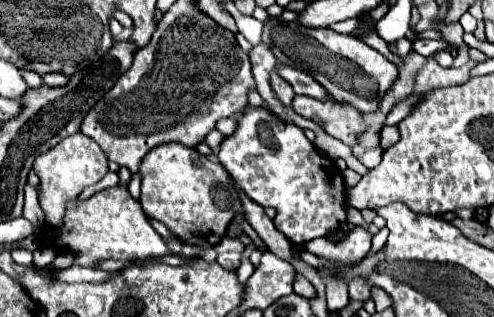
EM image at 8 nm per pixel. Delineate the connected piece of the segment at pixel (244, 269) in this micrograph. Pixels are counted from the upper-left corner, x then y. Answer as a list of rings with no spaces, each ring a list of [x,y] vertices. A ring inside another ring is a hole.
[[[243,250],[243,254],[241,254],[241,266],[237,268],[237,276],[239,276],[239,280],[241,282],[245,282],[251,274],[253,274],[253,264],[251,264],[251,260],[249,260],[249,252],[247,250]]]

